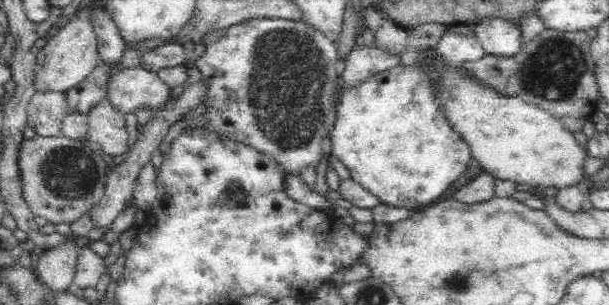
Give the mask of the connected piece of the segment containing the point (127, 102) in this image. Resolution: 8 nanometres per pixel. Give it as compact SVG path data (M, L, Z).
M120 64L113 68L117 68L117 72L113 73L109 91L106 94L112 104L115 105L115 108L124 113L132 113L140 108L158 111L168 104L170 96L174 94L174 88L169 86L165 80L160 79L159 74L145 70L142 67L120 71Z

